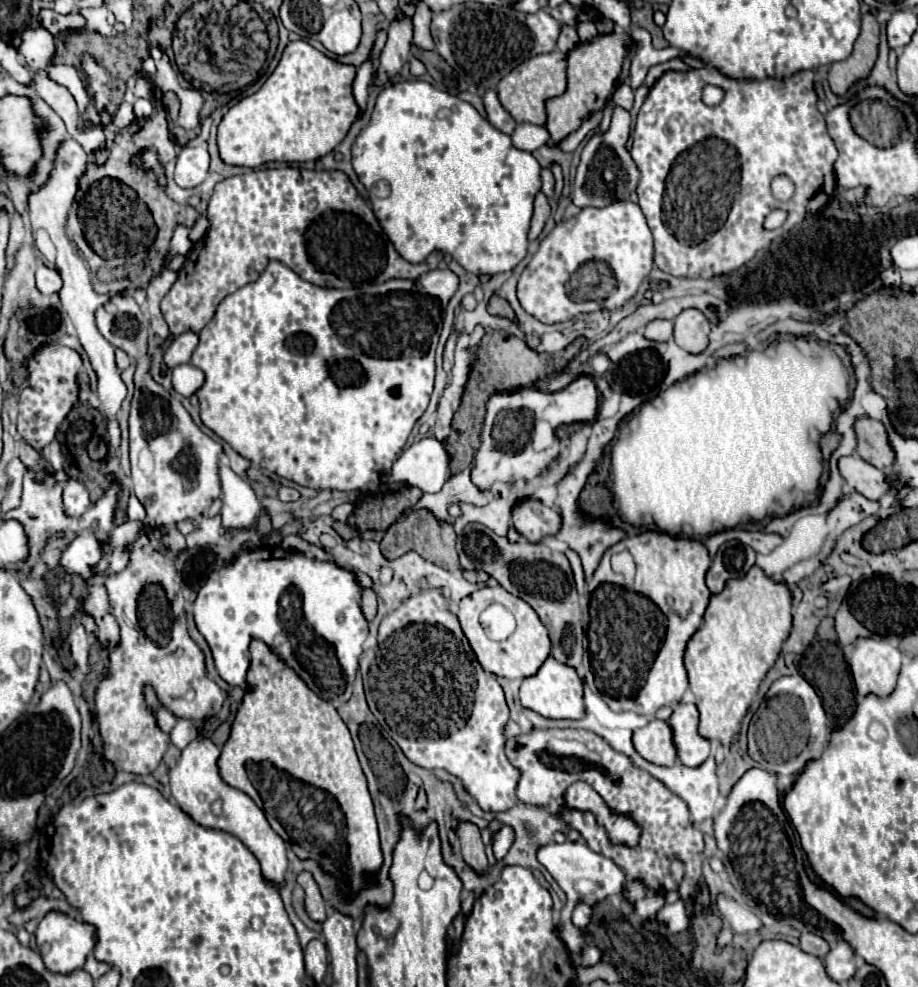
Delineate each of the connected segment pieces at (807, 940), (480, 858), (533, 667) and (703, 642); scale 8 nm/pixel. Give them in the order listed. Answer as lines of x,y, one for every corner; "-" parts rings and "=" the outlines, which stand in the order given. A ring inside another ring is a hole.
809,932
801,934
801,946
799,948
807,954
813,954
813,956
821,958
821,960
825,960
825,956
829,954
829,944
825,940
821,940
819,936
809,934
=
459,822
459,826
457,826
457,836
459,836
463,860
465,860
477,874
481,874
481,876
487,874
487,872
489,872
489,864
487,864
485,848
483,848
481,834
479,834
477,826
467,824
467,822
=
485,586
469,596
465,596
461,602
459,602
459,610
457,610
457,618
459,618
459,624
479,660
479,664
483,666
485,672
491,672
495,676
503,676
503,678
527,678
527,676
533,676
539,666
545,662
545,658
549,656
549,650
551,650
551,640
547,636
547,628
541,624
539,616
535,614
535,610
521,598
509,594
503,586
-
493,602
499,602
503,604
517,620
517,628
513,632
513,636
509,636
507,640
503,642
497,642
497,640
491,640
485,636
481,624
479,624
479,614
=
757,566
743,578
729,580
721,594
711,596
703,626
691,636
685,650
689,688
697,698
701,714
699,734
705,740
719,740
723,748
729,748
737,740
753,694
769,666
777,660
789,628
791,592
783,584
767,578

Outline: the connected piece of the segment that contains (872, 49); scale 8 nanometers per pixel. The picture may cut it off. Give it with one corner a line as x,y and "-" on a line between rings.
863,14
861,34
855,40
851,56
847,60
831,64
829,68
827,80
837,96
845,94
855,80
861,80
871,72
877,60
877,46
879,46
879,24
873,14

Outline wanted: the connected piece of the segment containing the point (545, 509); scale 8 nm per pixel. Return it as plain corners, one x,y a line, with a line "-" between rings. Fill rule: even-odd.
533,498
515,502
511,516
513,526
531,542
537,542
543,536
557,534
557,528
561,528
561,516
553,508

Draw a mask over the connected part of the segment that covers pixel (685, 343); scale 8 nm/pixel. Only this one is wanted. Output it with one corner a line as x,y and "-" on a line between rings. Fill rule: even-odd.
695,308
683,310
675,320
675,342
691,354
699,354
707,348
709,320

